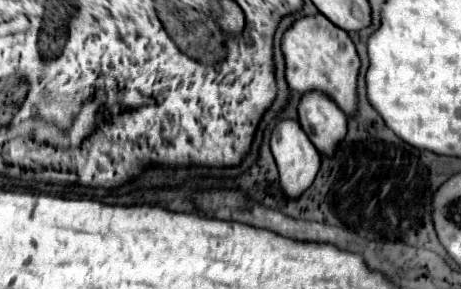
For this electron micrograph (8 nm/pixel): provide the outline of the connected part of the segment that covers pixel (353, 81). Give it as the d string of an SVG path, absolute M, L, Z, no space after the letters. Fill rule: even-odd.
M303 17L293 23L293 27L283 35L281 41L285 57L285 77L289 89L305 95L309 91L323 91L327 97L335 99L337 107L351 117L357 111L357 77L361 69L359 55L351 37L335 27L327 17Z

